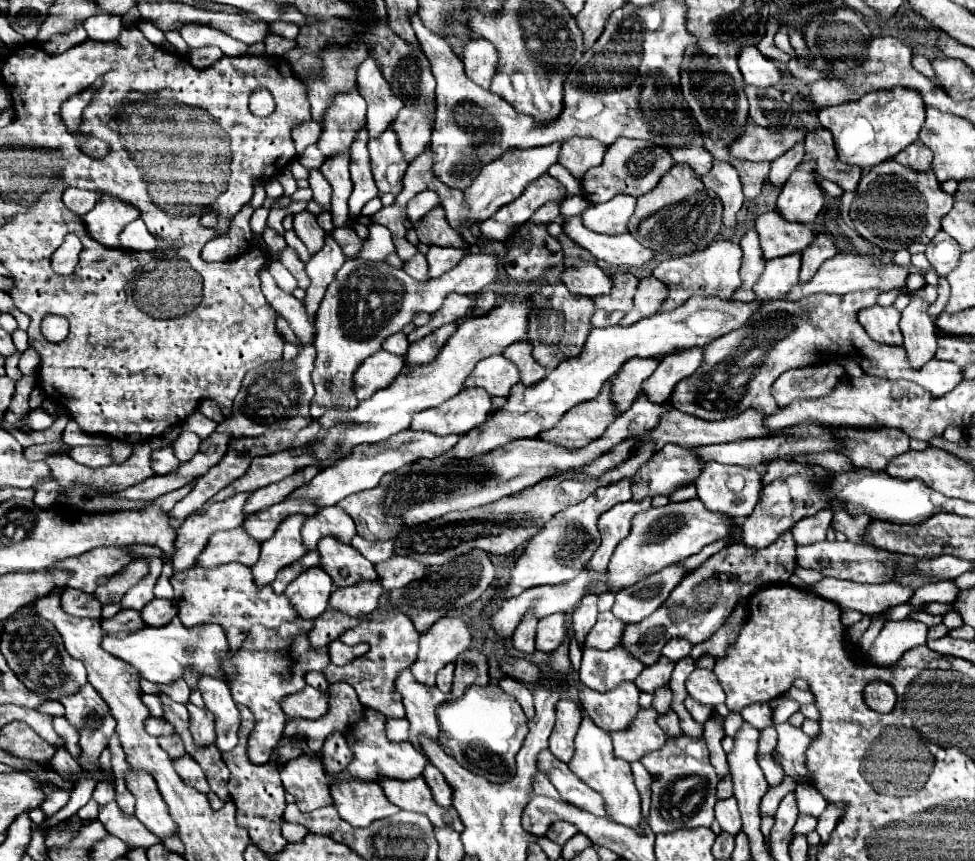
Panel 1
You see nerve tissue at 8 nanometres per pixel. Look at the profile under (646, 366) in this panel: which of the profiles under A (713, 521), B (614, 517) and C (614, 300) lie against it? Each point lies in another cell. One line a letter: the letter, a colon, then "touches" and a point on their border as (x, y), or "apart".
A: apart
B: apart
C: apart

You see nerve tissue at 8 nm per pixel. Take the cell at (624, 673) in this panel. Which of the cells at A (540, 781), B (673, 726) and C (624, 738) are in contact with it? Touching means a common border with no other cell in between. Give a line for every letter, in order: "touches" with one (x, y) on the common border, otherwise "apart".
A: apart
B: apart
C: apart

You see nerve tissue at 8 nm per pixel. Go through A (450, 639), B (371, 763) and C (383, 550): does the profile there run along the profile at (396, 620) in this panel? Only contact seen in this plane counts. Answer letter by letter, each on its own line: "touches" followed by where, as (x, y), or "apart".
A: touches (417, 650)
B: touches (377, 710)
C: apart

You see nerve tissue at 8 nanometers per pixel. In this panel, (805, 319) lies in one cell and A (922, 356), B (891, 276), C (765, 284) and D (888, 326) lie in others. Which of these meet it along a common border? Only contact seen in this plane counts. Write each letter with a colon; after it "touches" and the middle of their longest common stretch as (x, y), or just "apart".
A: touches (909, 360)
B: touches (832, 293)
C: touches (772, 299)
D: touches (868, 333)

